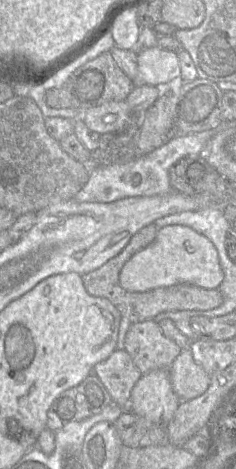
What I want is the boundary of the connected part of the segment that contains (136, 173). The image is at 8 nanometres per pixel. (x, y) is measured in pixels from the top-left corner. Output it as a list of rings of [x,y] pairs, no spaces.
[[[208,130],[175,137],[148,154],[121,164],[99,165],[90,168],[89,179],[76,199],[81,202],[110,203],[128,197],[163,195],[172,191],[169,169],[187,157],[203,157],[207,143],[218,130]]]

